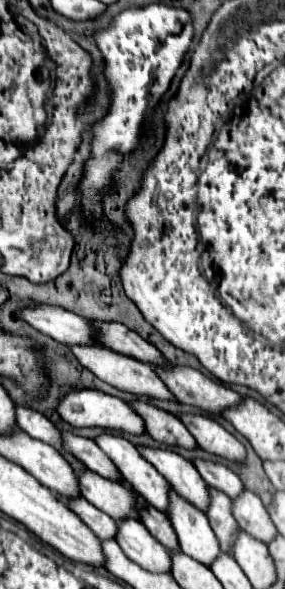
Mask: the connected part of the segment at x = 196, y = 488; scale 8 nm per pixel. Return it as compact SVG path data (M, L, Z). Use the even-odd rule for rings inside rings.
M137 447L137 449L169 481L169 485L175 489L179 497L189 501L199 511L207 511L209 501L211 501L209 485L197 473L191 461L165 449L149 449L149 447Z

